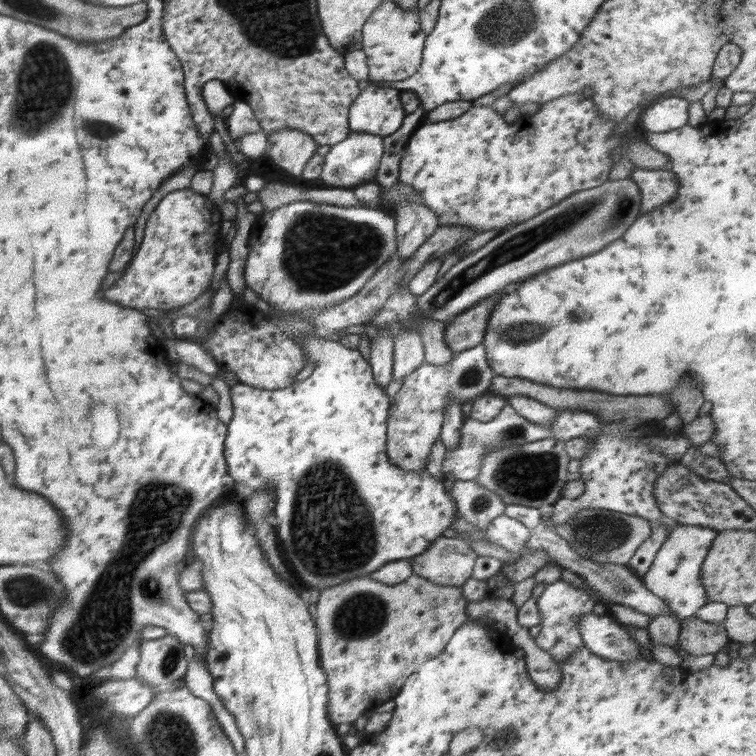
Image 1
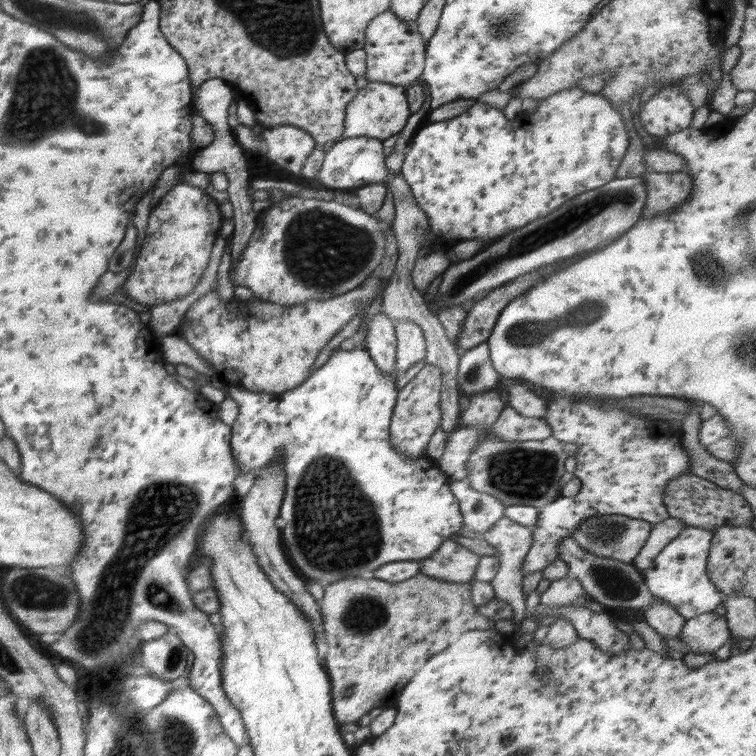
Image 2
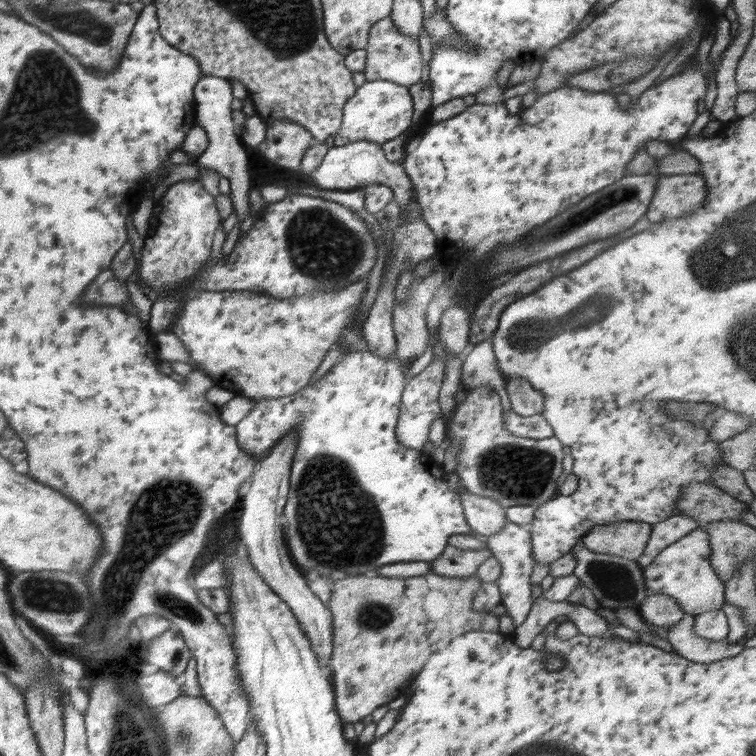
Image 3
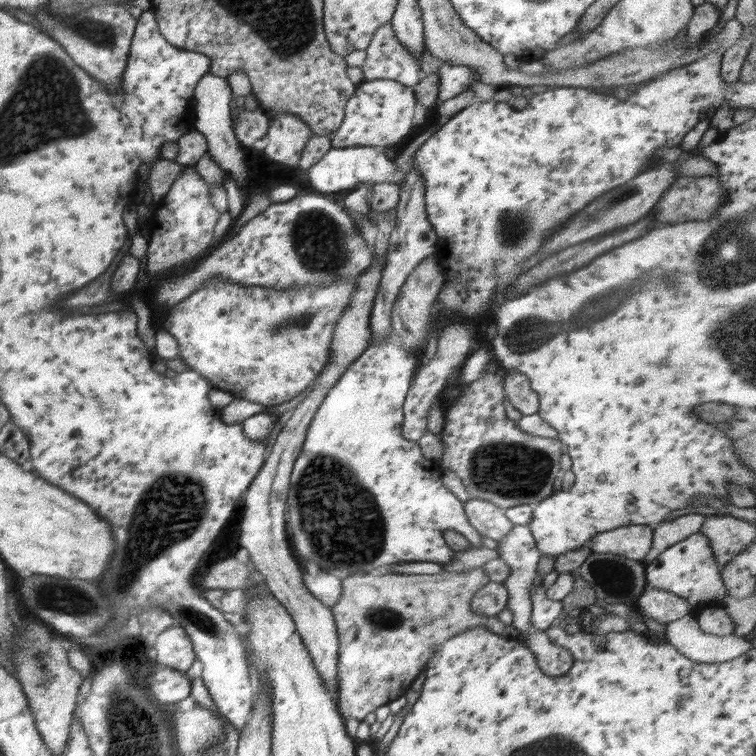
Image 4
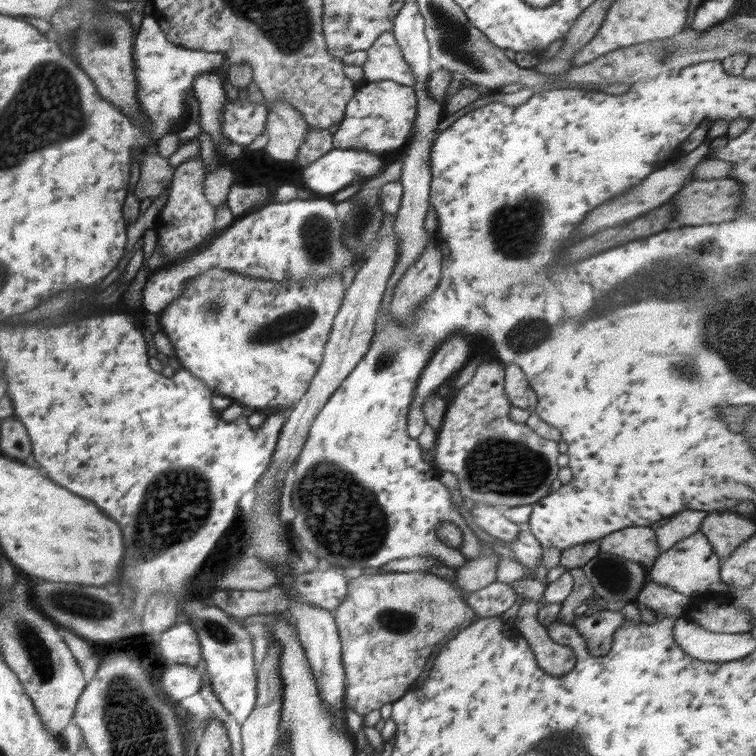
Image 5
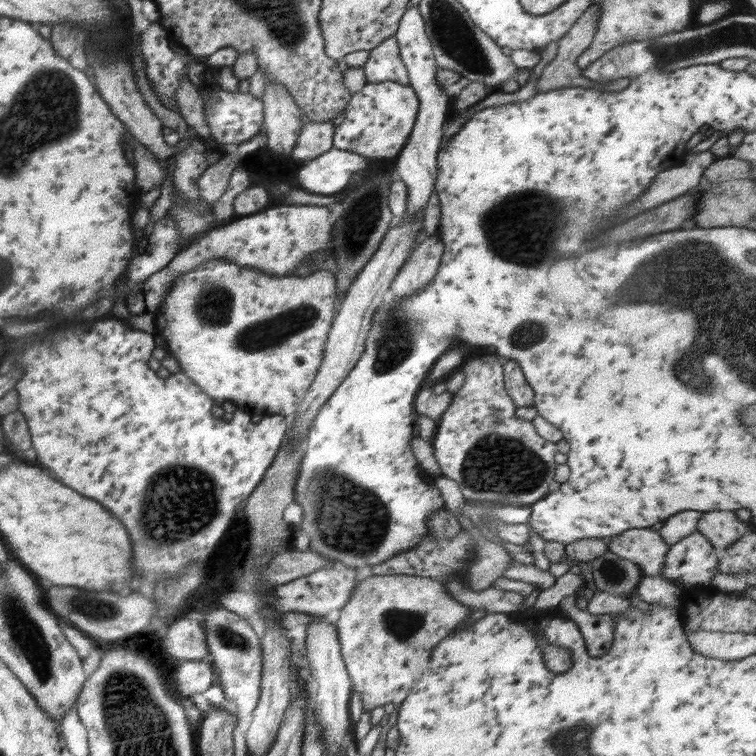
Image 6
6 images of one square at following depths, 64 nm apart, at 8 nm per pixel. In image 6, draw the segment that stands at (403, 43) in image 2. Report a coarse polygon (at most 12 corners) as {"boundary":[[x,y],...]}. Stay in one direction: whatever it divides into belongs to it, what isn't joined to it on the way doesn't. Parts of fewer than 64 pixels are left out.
{"boundary":[[395,35],[384,39],[363,64],[368,83],[408,85]]}

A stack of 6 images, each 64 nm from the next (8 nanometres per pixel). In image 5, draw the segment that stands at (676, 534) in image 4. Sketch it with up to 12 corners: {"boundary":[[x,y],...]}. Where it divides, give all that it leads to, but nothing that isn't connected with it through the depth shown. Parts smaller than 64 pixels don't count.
{"boundary":[[682,511],[658,527],[659,551],[698,531],[706,511]]}

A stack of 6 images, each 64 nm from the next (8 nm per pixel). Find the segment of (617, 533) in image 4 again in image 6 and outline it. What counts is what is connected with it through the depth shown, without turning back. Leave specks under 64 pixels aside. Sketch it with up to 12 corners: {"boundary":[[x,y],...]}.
{"boundary":[[659,531],[609,537],[607,552],[661,574],[668,549]]}

